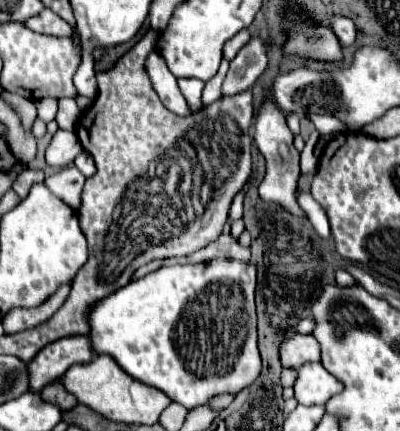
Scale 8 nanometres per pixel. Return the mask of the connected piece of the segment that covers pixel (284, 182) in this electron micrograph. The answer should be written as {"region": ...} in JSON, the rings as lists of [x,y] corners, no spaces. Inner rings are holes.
{"region":[[[266,98],[258,108],[256,122],[254,122],[254,142],[262,152],[262,156],[266,158],[266,176],[260,182],[260,198],[282,206],[286,212],[294,216],[306,218],[304,210],[300,210],[296,200],[296,188],[298,188],[298,176],[300,176],[300,152],[294,148],[294,134],[286,124],[284,112],[276,106],[274,100]]]}

